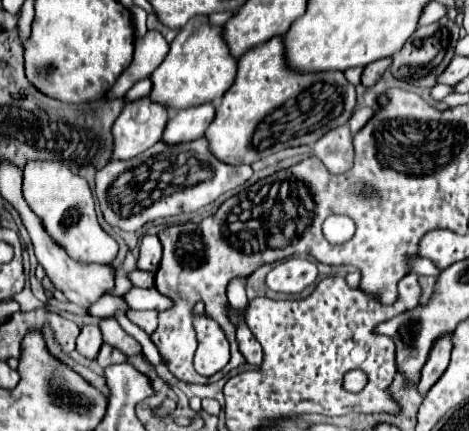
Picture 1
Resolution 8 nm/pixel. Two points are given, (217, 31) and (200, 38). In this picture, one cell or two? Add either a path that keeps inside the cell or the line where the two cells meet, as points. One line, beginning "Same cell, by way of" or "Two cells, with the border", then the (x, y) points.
Same cell, by way of (209, 39)

